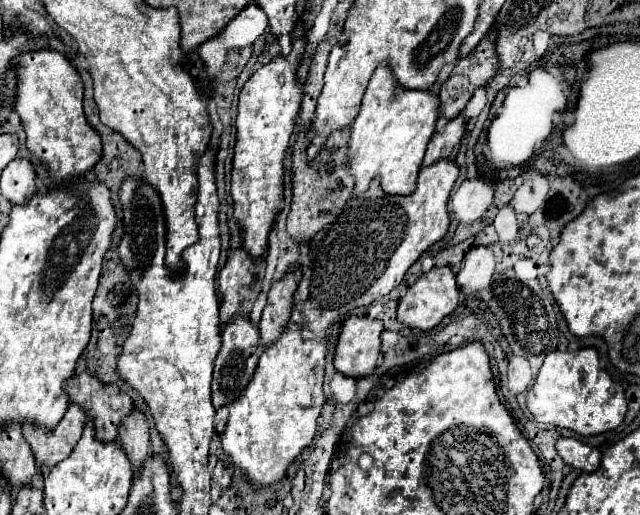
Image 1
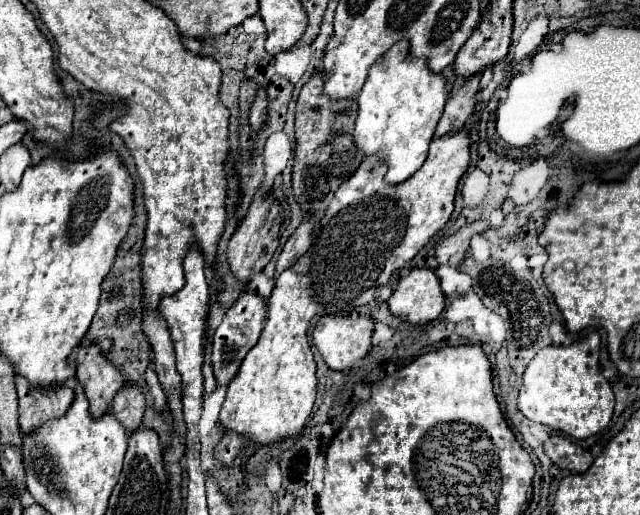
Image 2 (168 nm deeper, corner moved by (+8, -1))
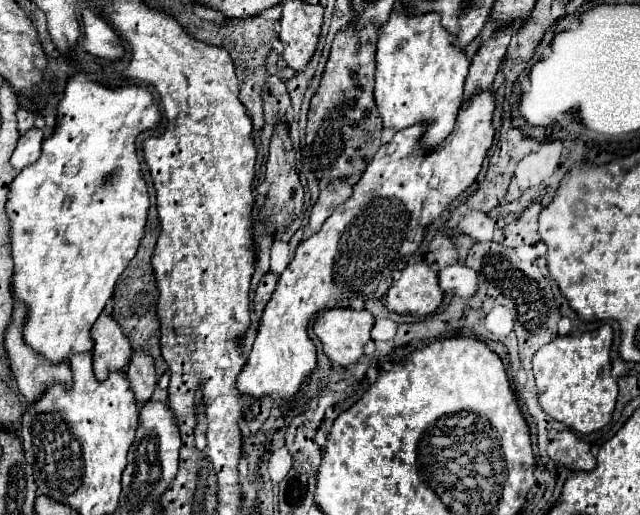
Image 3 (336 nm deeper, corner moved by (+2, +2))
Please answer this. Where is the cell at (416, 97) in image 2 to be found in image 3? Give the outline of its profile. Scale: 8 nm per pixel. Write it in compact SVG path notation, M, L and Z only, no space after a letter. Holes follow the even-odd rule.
M398 5L382 27L376 49L374 101L384 129L402 131L412 125L426 125L418 147L430 151L438 147L452 131L456 113L462 105L462 87L470 61L464 51L452 45L452 37L440 25L438 13L408 17Z

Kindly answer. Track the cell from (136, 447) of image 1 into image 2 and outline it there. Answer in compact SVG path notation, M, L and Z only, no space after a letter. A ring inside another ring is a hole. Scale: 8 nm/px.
M126 382L122 386L122 390L114 396L112 400L112 414L128 428L128 432L134 432L140 424L142 424L142 414L144 414L144 408L146 408L146 400L144 400L144 394L142 390L132 384L132 382Z

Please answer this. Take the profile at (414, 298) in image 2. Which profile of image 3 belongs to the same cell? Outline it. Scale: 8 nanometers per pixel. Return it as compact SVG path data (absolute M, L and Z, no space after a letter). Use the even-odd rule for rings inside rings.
M412 263L388 289L386 307L394 313L430 315L440 307L442 295L438 273L426 263Z

